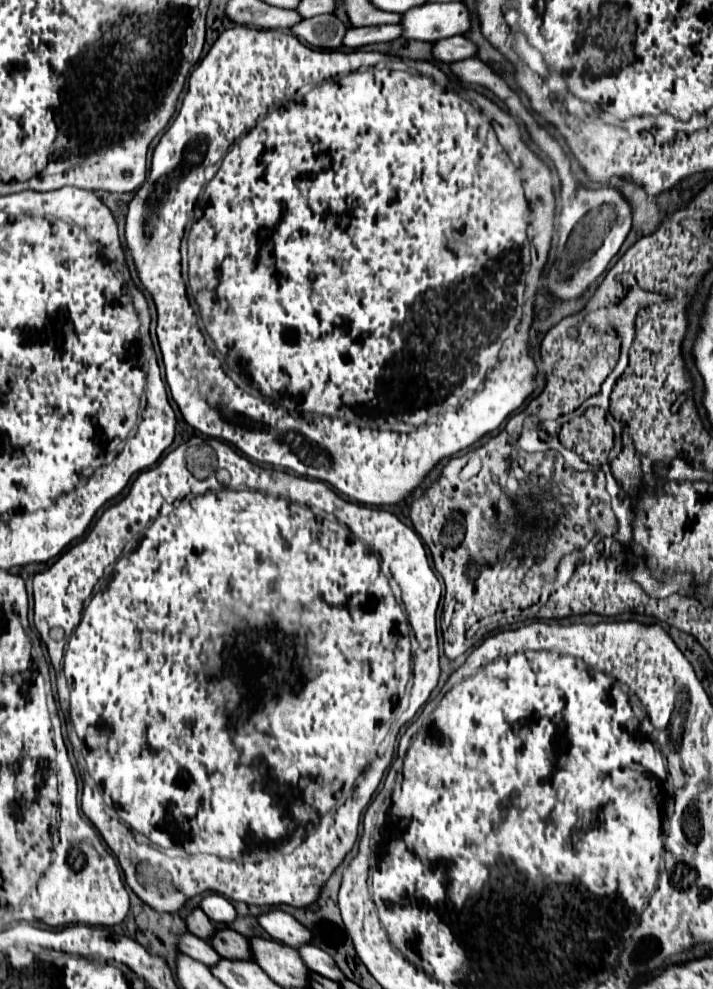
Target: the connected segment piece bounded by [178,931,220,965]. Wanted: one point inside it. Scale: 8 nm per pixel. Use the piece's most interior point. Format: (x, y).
(187, 943)

